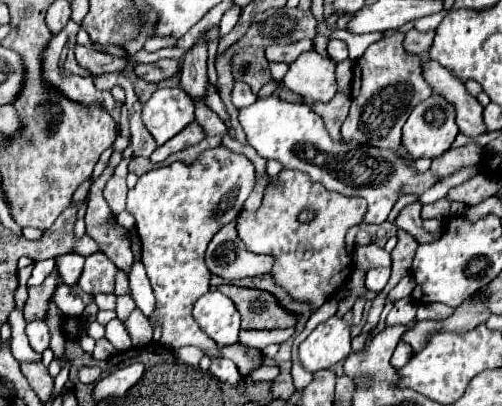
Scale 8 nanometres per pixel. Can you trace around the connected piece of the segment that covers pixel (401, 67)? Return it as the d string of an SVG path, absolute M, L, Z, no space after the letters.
M401 30L383 36L371 44L353 66L351 84L351 110L341 126L345 140L365 140L365 144L385 150L399 150L401 128L411 110L429 98L433 92L421 76L421 60L403 48L405 34Z

